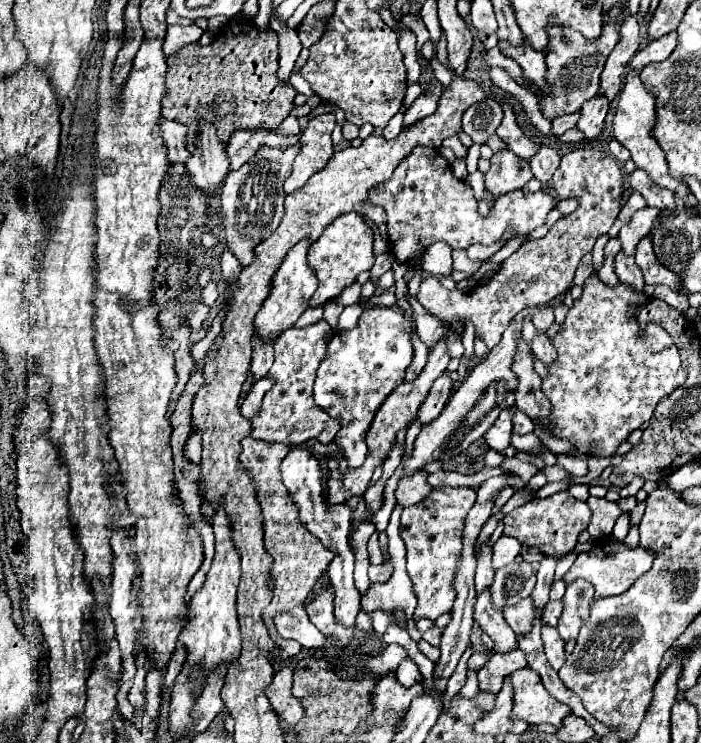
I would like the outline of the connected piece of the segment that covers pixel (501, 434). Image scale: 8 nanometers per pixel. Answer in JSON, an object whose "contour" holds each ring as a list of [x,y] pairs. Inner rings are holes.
{"contour":[[[504,409],[494,421],[494,425],[484,433],[484,441],[490,449],[502,453],[510,445],[510,437],[512,437],[512,409]]]}

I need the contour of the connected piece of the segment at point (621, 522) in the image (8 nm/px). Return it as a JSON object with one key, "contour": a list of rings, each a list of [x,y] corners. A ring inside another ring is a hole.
{"contour":[[[622,513],[620,519],[616,521],[616,527],[614,527],[614,539],[622,541],[626,535],[628,535],[628,529],[630,529],[630,523],[628,523],[628,513]]]}

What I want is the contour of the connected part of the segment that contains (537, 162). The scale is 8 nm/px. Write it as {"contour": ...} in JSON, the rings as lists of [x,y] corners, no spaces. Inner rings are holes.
{"contour":[[[542,147],[540,153],[530,161],[530,169],[540,183],[548,183],[560,165],[560,155],[552,147]]]}

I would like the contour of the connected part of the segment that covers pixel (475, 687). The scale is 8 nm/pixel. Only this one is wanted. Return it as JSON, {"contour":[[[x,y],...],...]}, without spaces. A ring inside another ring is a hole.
{"contour":[[[468,669],[467,682],[460,690],[459,694],[466,698],[472,698],[475,697],[479,693],[479,691],[480,689],[477,679],[477,673],[473,670]]]}

